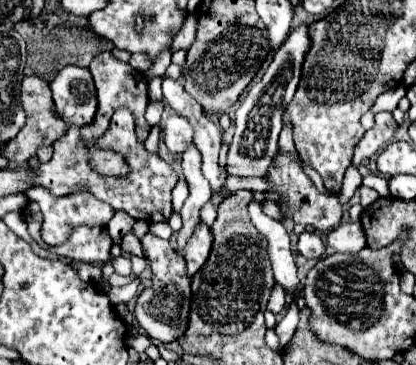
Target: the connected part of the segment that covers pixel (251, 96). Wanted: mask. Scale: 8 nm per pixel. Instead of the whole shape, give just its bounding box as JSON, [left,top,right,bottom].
[226,25,312,177]

